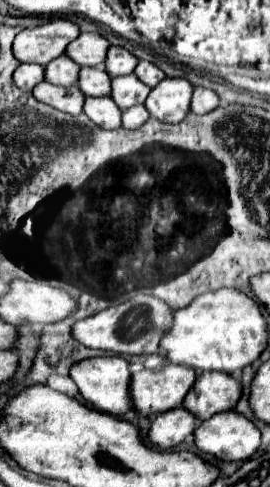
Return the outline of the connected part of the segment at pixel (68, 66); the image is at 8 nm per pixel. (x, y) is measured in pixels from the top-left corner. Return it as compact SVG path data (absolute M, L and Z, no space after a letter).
M62 55L58 59L54 59L52 63L46 65L46 81L50 81L52 85L76 85L78 83L78 65L74 65L74 61L70 61L70 57Z

